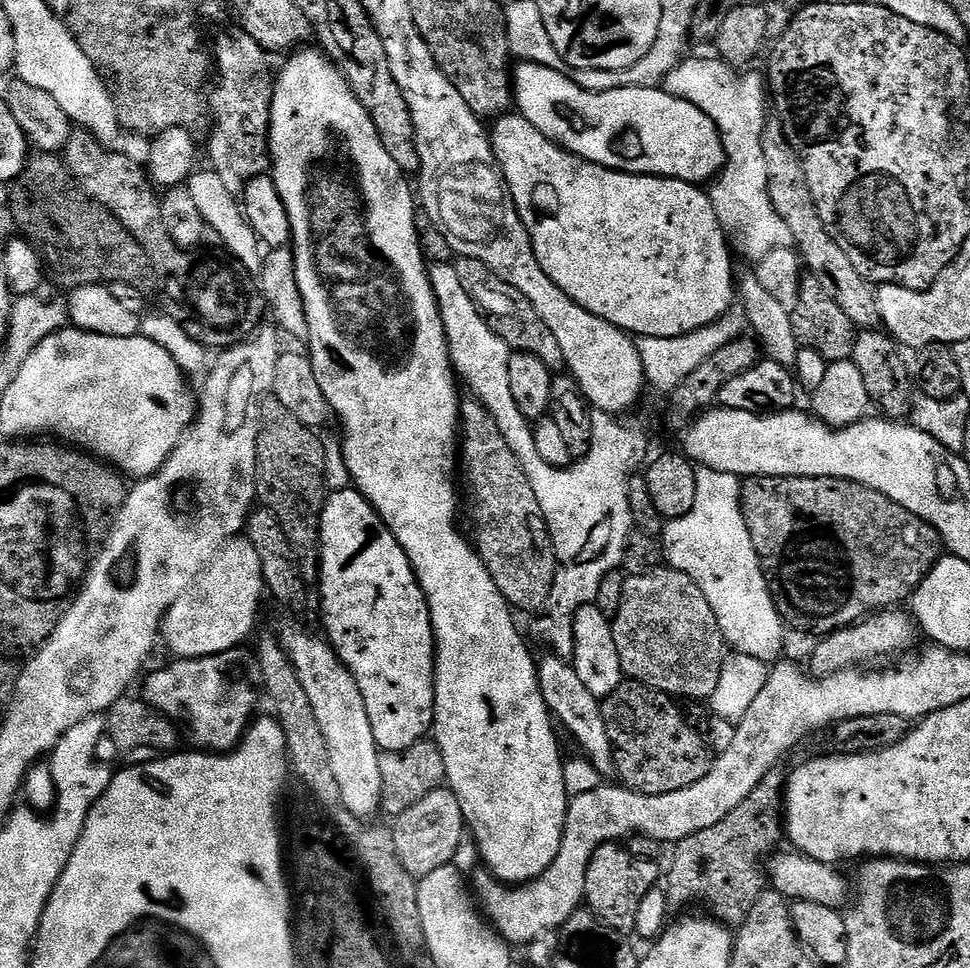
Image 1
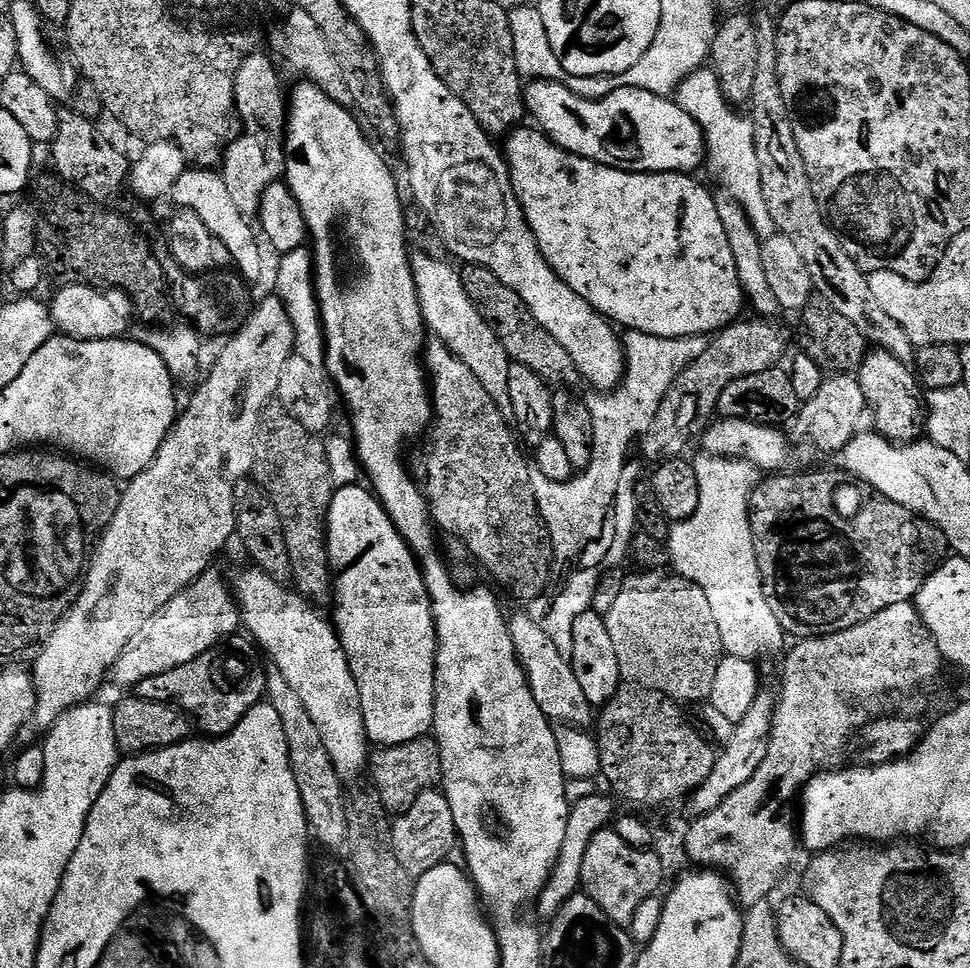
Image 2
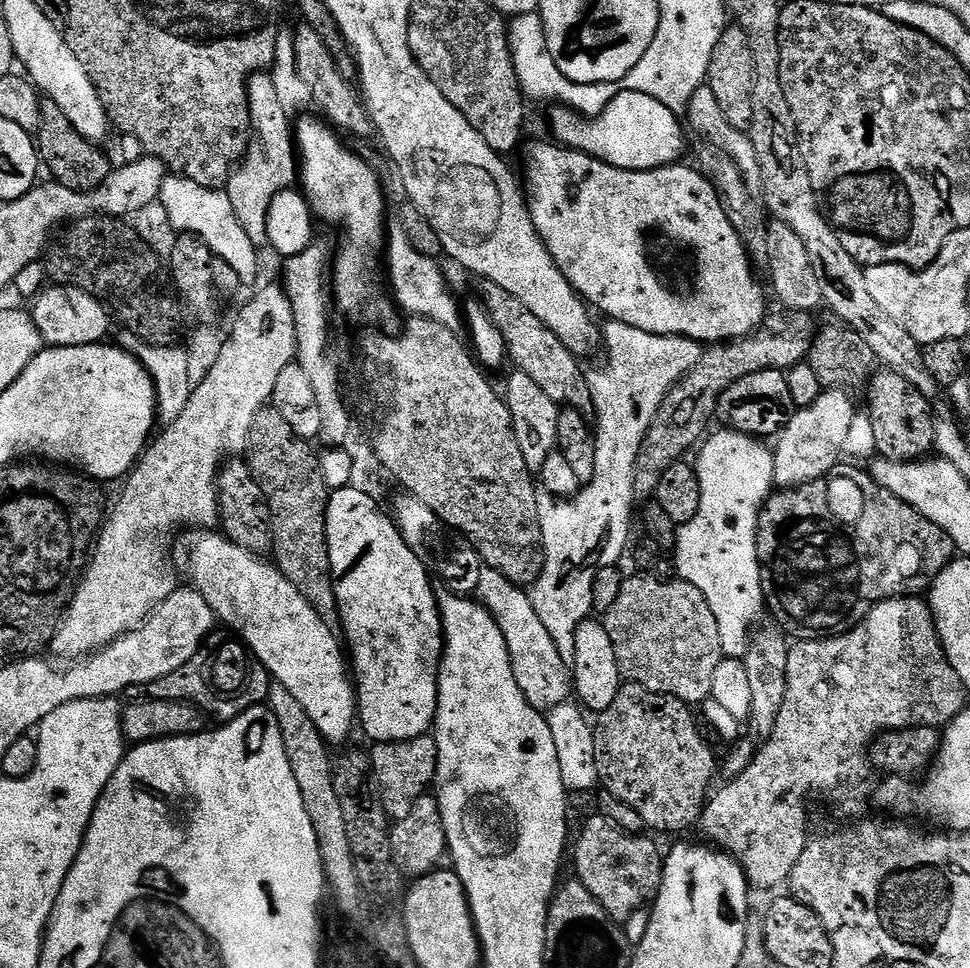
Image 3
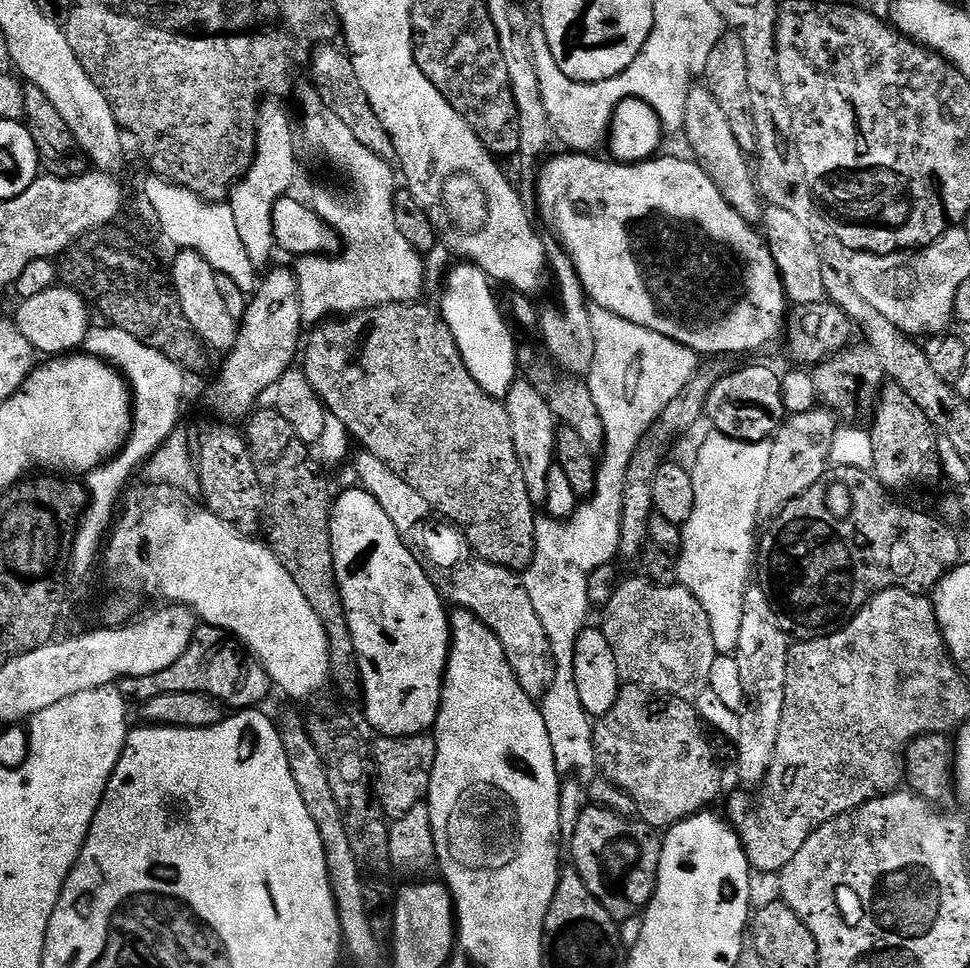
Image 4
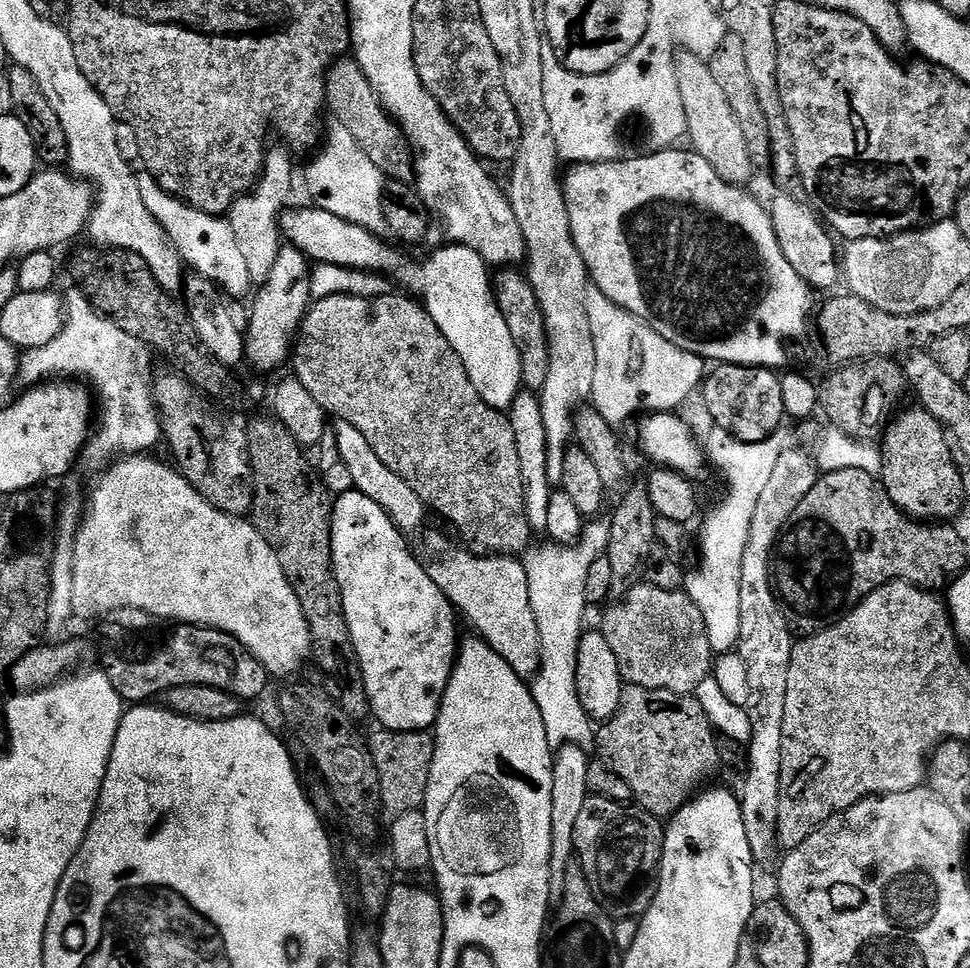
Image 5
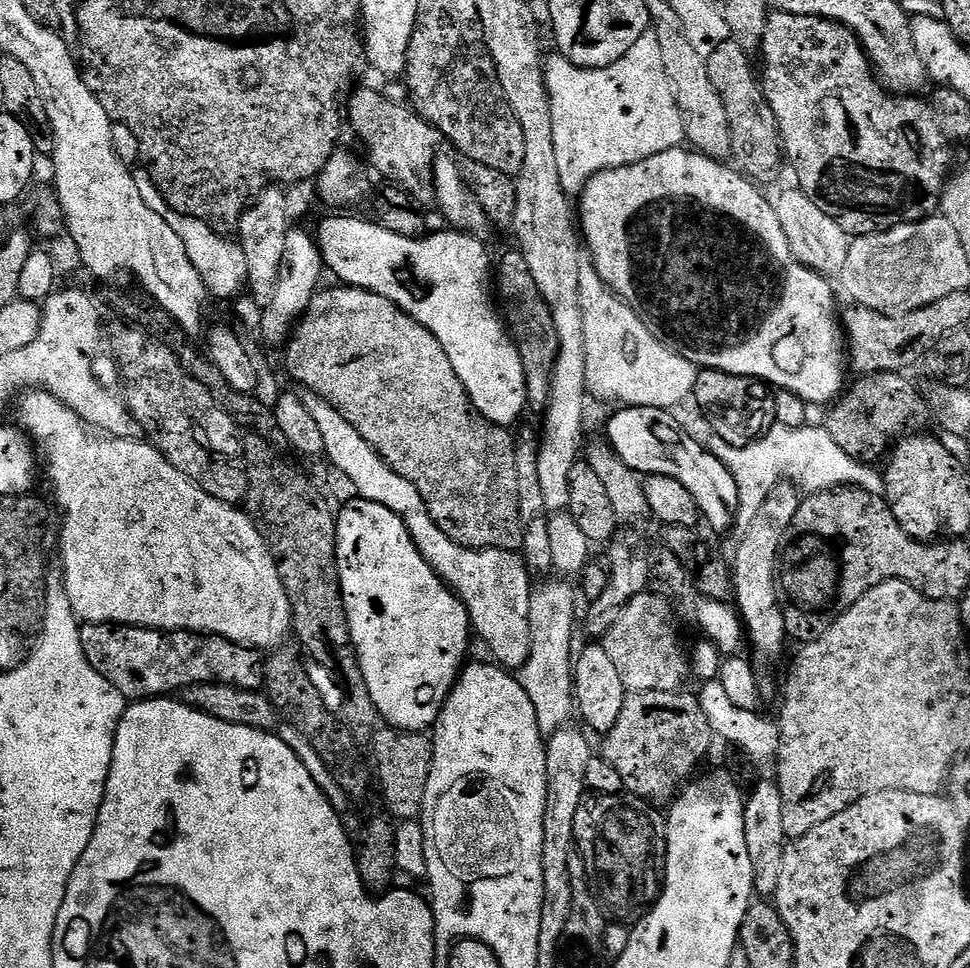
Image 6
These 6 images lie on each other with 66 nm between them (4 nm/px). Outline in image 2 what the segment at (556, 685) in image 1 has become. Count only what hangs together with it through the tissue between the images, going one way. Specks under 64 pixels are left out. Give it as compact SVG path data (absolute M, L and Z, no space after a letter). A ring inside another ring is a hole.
M520 612L515 617L509 619L508 629L510 638L514 638L514 650L520 659L520 665L524 668L524 673L530 686L530 694L534 694L534 702L538 702L538 710L546 714L548 719L559 722L561 725L571 726L576 730L591 729L594 724L594 705L588 701L582 685L574 675L572 662L569 657L554 646L554 642L546 635L546 630L531 615Z

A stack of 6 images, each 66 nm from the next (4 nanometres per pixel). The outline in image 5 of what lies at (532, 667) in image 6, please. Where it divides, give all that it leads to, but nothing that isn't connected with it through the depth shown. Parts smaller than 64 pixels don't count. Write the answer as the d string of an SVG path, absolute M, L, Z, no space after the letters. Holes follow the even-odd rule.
M600 522L585 523L584 531L575 544L561 546L555 542L544 542L541 548L533 547L522 560L540 639L540 669L530 687L534 702L538 702L538 710L542 710L546 738L554 750L565 744L588 750L594 744L594 721L588 717L586 710L582 710L576 675L578 642L586 631L583 626L584 611L590 607L586 596L587 575L595 560L603 557L608 550L608 524L596 523Z

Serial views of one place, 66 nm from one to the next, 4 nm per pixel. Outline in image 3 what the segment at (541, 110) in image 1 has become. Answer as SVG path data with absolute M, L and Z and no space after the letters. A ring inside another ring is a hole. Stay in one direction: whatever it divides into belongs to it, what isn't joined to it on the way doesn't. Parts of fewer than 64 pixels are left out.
M624 92L618 94L606 106L606 110L601 116L591 118L581 116L572 108L563 106L553 107L552 112L552 132L557 141L565 148L574 148L578 152L584 152L588 156L606 162L615 168L622 170L634 170L635 172L649 172L652 168L666 168L670 164L677 163L684 152L684 132L686 128L678 121L677 113L671 112L658 98L650 98L650 94L638 94L634 92Z

